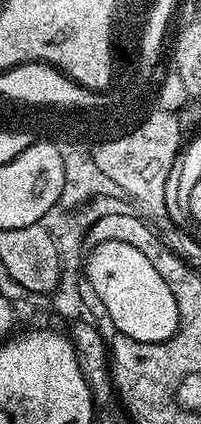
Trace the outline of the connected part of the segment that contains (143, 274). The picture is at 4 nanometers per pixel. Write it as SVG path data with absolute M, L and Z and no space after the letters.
M104 242L89 249L84 260L85 279L90 282L96 294L104 300L108 314L114 312L118 320L134 320L130 316L130 292L134 288L146 288L146 338L144 342L159 344L170 340L178 333L178 307L172 290L168 290L168 282L160 278L160 273L136 246L128 246L128 242Z

